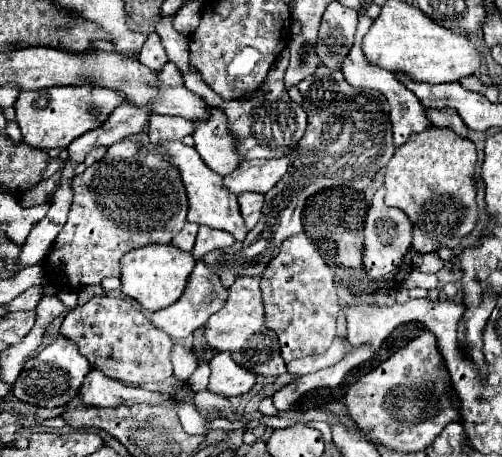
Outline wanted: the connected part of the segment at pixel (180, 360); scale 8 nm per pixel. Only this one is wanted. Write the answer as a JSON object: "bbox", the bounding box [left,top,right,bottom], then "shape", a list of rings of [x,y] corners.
{"bbox":[171,345,197,380],"shape":[[[174,345],[171,352],[174,376],[188,380],[197,368],[197,358],[191,350],[181,345]]]}

